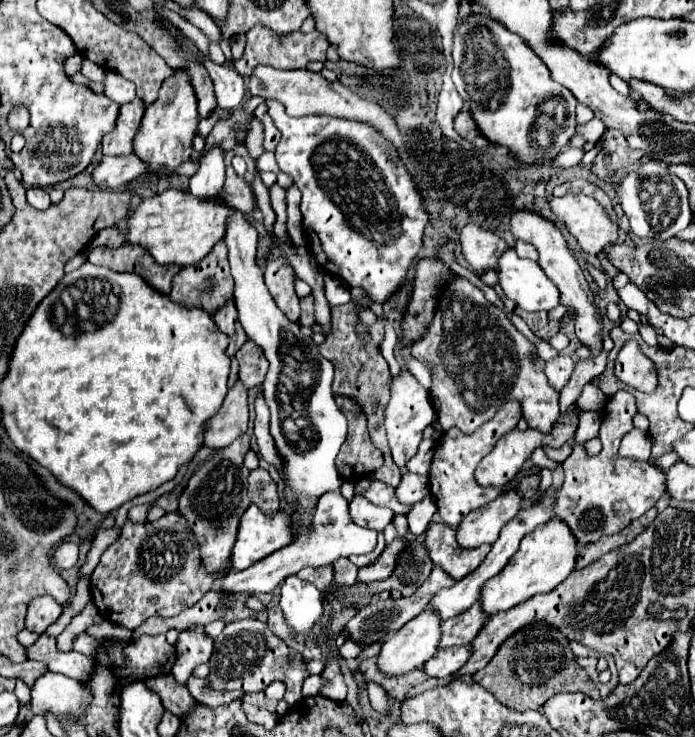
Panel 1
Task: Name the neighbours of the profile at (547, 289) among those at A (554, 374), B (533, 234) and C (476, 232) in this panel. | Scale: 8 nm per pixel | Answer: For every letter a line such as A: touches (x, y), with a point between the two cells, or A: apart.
A: apart
B: touches (551, 280)
C: touches (500, 257)

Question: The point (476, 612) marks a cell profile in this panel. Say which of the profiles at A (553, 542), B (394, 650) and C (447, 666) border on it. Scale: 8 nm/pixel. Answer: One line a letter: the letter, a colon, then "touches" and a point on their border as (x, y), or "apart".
A: touches (482, 608)
B: touches (441, 635)
C: touches (455, 645)

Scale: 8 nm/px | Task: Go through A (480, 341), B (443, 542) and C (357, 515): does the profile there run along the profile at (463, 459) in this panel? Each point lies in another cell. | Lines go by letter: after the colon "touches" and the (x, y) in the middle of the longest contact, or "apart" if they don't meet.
A: touches (488, 420)
B: touches (449, 524)
C: apart

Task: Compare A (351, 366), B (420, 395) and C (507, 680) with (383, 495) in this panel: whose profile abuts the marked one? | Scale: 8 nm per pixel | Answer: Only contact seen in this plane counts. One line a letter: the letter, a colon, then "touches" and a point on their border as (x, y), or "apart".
A: touches (387, 483)
B: apart
C: apart

